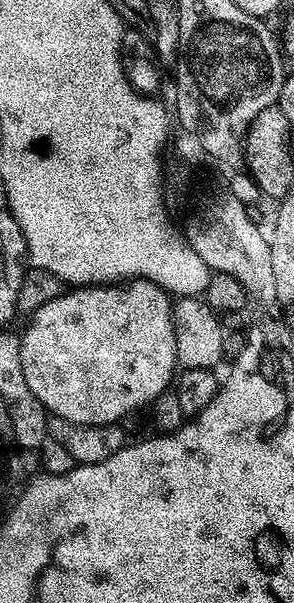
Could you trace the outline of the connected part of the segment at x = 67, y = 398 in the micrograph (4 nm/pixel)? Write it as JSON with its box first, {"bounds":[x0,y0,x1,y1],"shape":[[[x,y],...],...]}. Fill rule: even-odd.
{"bounds":[21,279,178,427],"shape":[[[134,279],[120,285],[94,285],[66,290],[55,301],[47,301],[43,309],[33,312],[30,325],[21,335],[21,360],[23,361],[23,377],[27,377],[27,385],[31,385],[31,393],[39,397],[50,416],[66,419],[79,425],[106,427],[109,423],[120,424],[124,415],[137,411],[140,407],[148,408],[159,393],[163,393],[174,382],[178,370],[177,354],[175,353],[175,333],[173,332],[173,303],[170,292],[150,283],[148,279]]]}

